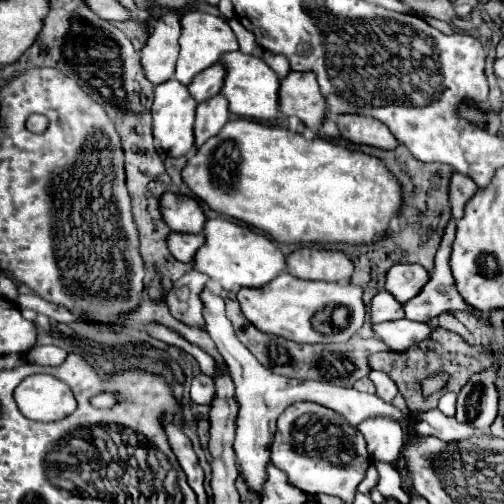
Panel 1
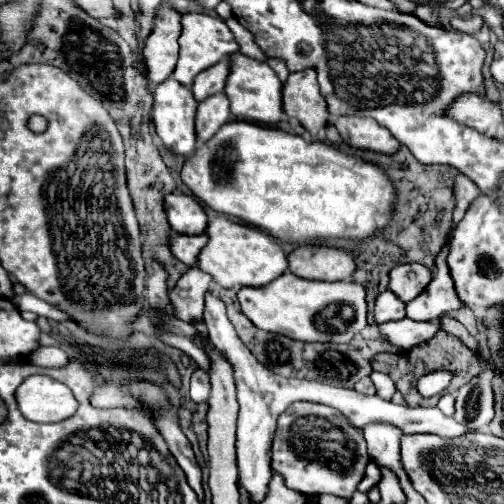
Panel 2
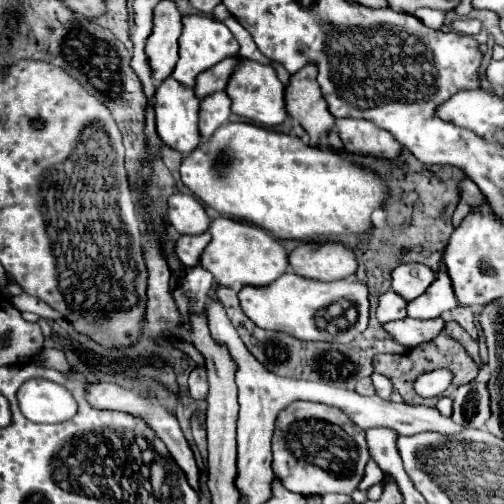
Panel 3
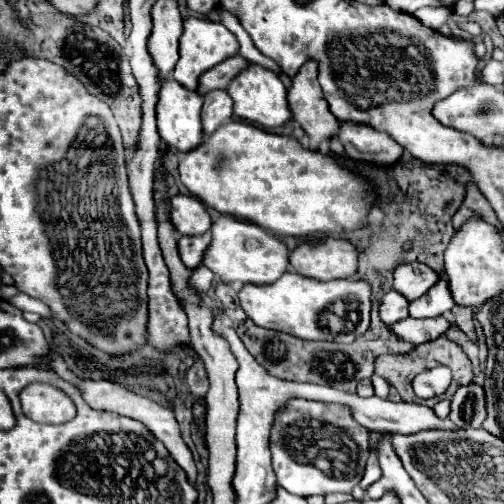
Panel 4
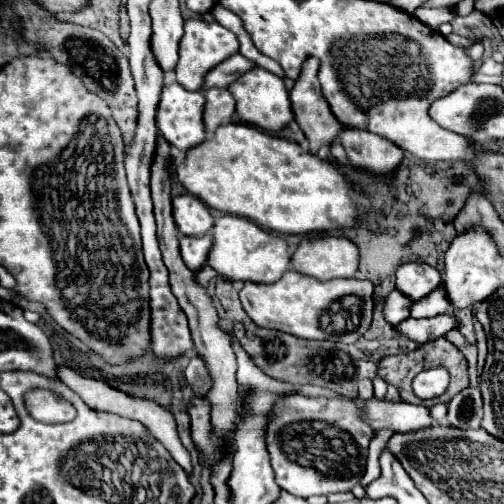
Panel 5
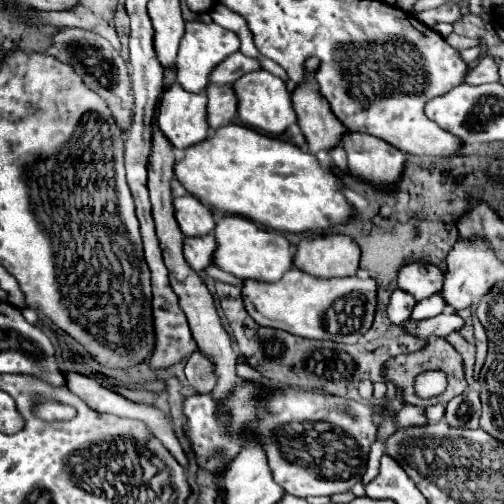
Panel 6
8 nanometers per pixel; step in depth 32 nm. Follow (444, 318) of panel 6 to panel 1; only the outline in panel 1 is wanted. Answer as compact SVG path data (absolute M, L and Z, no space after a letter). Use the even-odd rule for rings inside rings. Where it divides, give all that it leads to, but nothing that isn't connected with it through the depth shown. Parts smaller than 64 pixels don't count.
M394 320L394 322L382 322L382 324L374 324L374 332L376 336L390 346L396 352L404 352L410 346L418 344L420 340L426 340L432 330L434 330L436 322L412 322L412 320Z

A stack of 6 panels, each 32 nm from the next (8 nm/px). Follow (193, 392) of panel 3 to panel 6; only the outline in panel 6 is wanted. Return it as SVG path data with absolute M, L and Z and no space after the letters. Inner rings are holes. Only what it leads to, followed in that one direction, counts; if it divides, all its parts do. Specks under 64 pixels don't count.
M196 350L186 362L186 378L198 394L212 392L212 388L216 386L216 372L212 360Z

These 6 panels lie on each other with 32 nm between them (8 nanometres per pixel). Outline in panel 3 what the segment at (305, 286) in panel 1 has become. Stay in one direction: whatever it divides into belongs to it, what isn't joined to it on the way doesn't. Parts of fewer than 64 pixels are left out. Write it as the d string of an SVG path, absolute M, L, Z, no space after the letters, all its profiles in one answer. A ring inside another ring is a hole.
M294 272L282 274L268 286L244 286L238 292L244 314L264 330L286 332L298 340L324 340L348 344L362 334L368 326L370 302L368 288L362 282L336 280L318 282L296 276Z

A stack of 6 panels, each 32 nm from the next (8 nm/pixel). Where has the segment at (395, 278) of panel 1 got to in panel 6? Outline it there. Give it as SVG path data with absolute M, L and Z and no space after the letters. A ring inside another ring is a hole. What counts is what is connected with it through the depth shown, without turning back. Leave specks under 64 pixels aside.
M412 262L398 272L398 288L412 292L416 300L424 300L430 298L432 294L438 294L442 282L444 282L444 270L428 262Z

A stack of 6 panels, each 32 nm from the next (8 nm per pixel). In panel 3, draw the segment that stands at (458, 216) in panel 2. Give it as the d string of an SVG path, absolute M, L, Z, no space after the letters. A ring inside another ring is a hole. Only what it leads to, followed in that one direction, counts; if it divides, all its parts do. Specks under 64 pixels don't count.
M462 180L460 188L462 188L462 196L460 196L458 208L456 208L454 218L452 218L452 222L454 222L456 228L460 226L460 222L464 220L464 216L468 212L472 212L472 208L480 208L480 204L484 204L484 196L482 196L480 188L472 180Z

